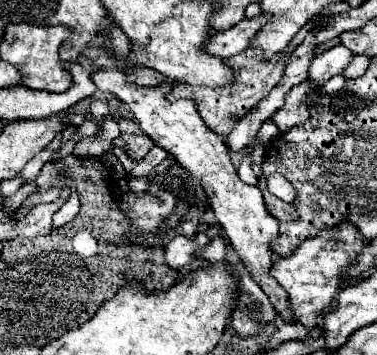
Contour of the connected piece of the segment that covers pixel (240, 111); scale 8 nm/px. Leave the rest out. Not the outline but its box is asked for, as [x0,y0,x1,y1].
[167,48,289,136]

